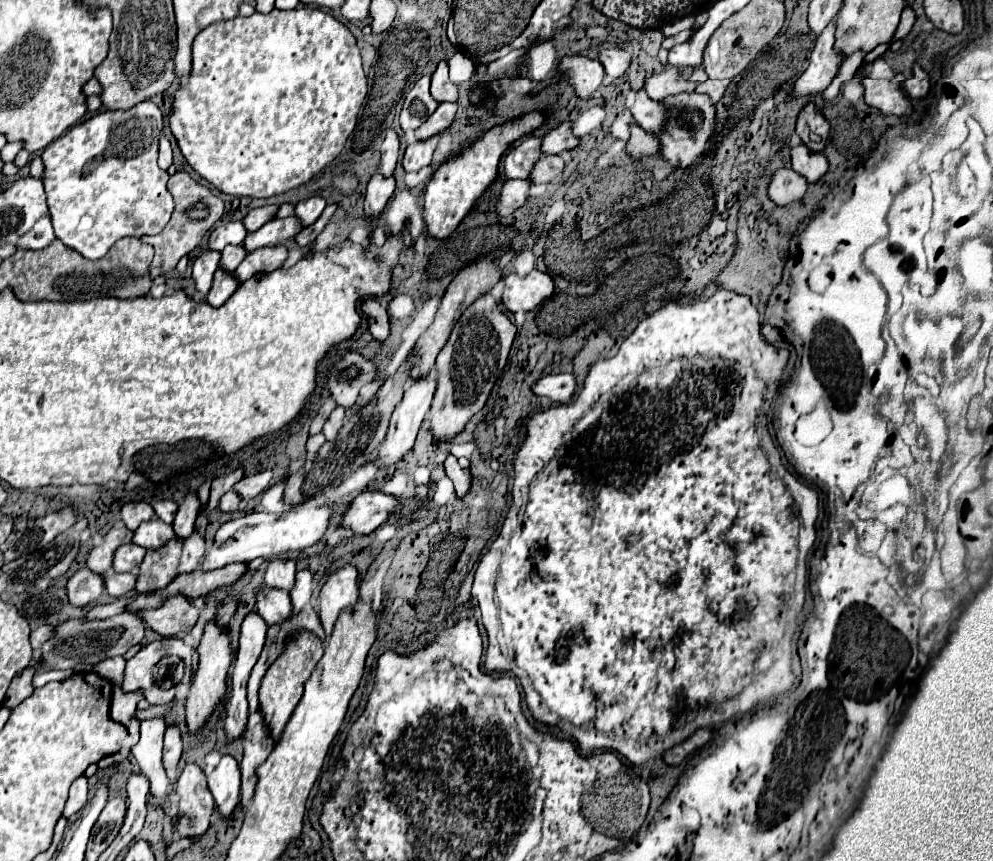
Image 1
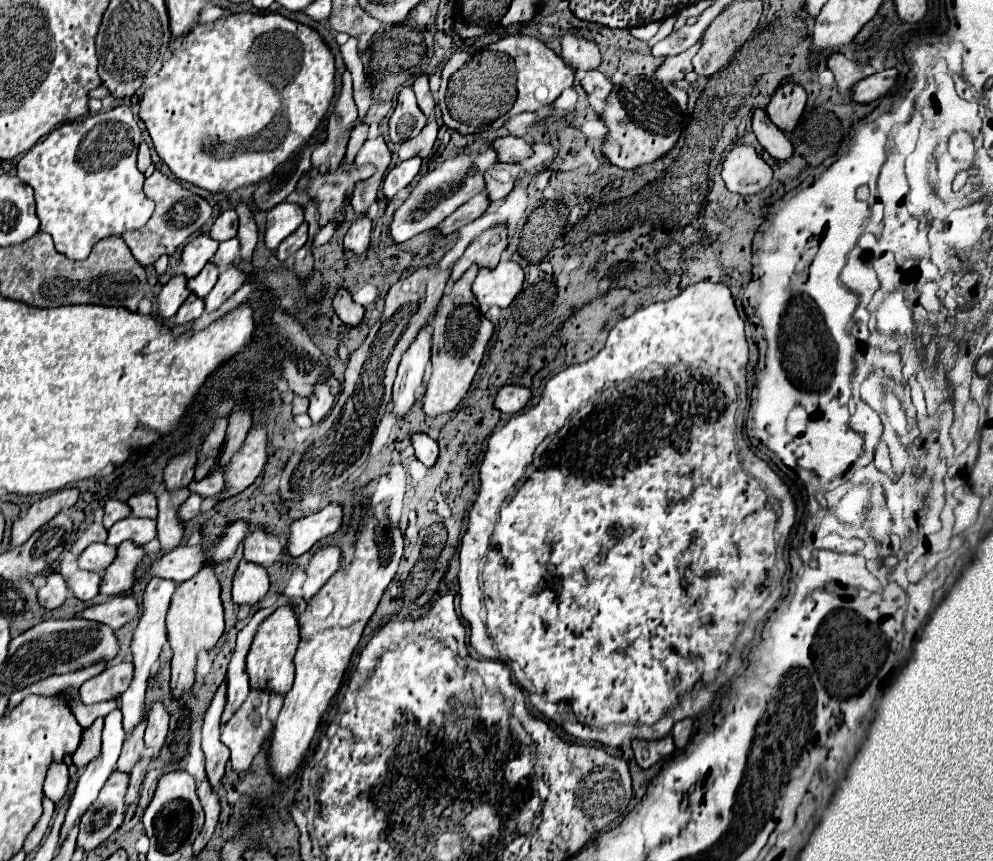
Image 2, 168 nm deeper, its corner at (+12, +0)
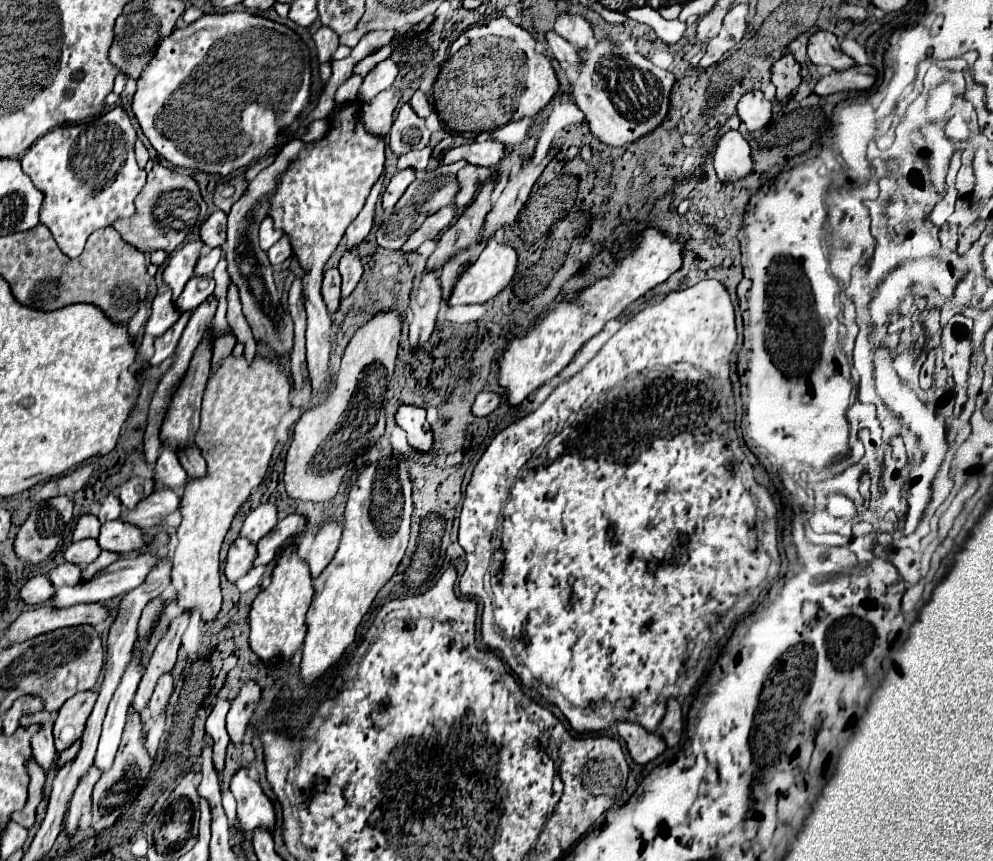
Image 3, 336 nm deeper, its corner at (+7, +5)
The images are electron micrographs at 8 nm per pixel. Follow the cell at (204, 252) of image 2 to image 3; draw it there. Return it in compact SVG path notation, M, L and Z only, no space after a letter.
M200 241L186 243L182 249L178 249L170 257L170 261L168 261L168 265L166 265L164 273L162 273L162 281L172 289L172 299L178 299L178 295L182 293L186 281L192 277L194 265L196 265L196 261L200 257L202 247L204 245Z

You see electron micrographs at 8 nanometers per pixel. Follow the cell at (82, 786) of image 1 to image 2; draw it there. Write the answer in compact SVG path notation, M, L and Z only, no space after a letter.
M63 762L51 764L47 778L45 778L45 796L53 800L55 804L59 804L67 794L67 784L69 784L67 766Z

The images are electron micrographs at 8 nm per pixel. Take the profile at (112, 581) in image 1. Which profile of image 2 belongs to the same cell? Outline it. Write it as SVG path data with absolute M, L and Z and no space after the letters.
M77 570L73 576L67 578L67 584L69 584L69 590L73 592L75 598L91 600L99 594L101 574L89 572L89 570Z

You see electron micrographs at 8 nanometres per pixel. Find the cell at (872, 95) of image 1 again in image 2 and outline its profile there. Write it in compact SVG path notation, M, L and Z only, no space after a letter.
M833 54L833 56L827 60L827 66L829 66L829 70L835 74L837 88L839 88L839 92L841 92L843 96L851 96L853 84L861 82L865 76L875 74L875 68L873 68L873 66L855 64L855 62L847 60L843 54Z

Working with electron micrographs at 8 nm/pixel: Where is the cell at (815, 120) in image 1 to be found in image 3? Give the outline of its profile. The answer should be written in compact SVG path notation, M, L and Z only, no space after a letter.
M782 55L782 59L774 61L772 65L772 83L776 85L776 97L780 103L790 99L792 91L800 85L800 65L796 63L794 55Z

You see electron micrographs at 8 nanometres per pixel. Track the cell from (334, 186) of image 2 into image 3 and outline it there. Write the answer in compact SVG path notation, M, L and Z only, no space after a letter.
M358 99L350 101L350 103L344 103L344 105L338 105L338 111L334 111L328 117L328 131L324 133L324 137L318 143L310 143L308 147L304 147L296 155L294 165L290 165L278 177L276 193L270 199L268 217L272 217L276 229L280 229L280 231L284 231L284 235L288 235L288 239L292 243L292 255L300 263L300 267L304 269L302 297L304 297L304 305L306 305L306 313L308 313L308 329L306 329L308 361L306 363L308 363L308 369L310 369L310 381L312 381L314 391L324 389L324 385L328 383L328 377L330 377L328 375L330 343L326 341L326 333L328 333L332 321L330 321L330 313L326 309L326 305L322 303L322 295L320 295L324 263L328 261L328 257L334 253L336 245L344 237L346 227L362 211L364 201L366 201L372 185L382 175L382 171L384 171L384 147L386 147L386 143L384 143L382 137L376 137L376 135L372 135L364 129L364 123L360 121L360 103L358 103Z

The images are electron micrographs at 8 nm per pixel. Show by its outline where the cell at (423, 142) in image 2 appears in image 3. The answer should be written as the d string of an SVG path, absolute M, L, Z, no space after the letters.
M424 147L420 151L410 151L400 155L398 159L398 171L402 169L414 169L414 171L424 171L430 159L430 147Z

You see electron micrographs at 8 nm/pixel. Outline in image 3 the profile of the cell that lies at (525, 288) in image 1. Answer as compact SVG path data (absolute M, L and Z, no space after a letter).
M488 239L482 255L470 265L466 267L466 271L462 275L458 275L452 293L448 297L448 305L466 305L466 303L484 303L488 299L492 299L494 295L498 295L514 277L516 273L516 251L510 245L498 243L494 239Z

